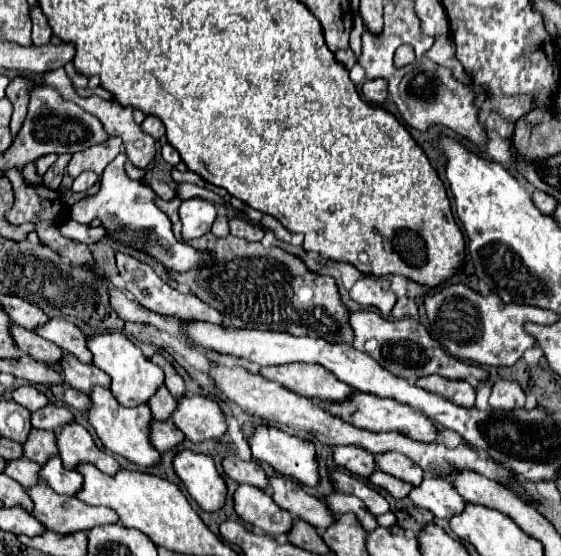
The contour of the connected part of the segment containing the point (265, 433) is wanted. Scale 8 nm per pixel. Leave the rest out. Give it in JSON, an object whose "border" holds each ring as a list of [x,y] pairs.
{"border":[[[261,425],[261,427],[255,429],[253,439],[249,441],[249,447],[251,447],[255,459],[259,459],[261,463],[269,463],[279,475],[283,475],[283,477],[289,475],[289,477],[297,479],[301,485],[307,485],[307,487],[319,485],[319,463],[317,463],[315,447],[313,447],[311,441],[287,435],[281,429],[275,429],[275,427]]]}

